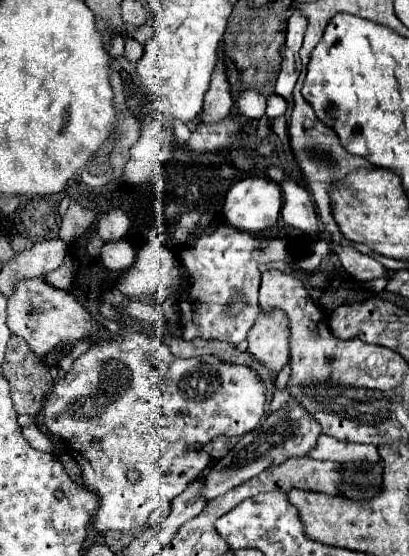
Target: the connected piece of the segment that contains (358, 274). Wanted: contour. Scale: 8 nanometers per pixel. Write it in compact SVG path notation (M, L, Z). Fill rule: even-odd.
M330 245L330 251L334 255L338 255L342 267L356 277L358 281L366 281L372 277L386 277L388 271L372 257L362 255L360 251L356 251L354 247L342 247L342 245Z

